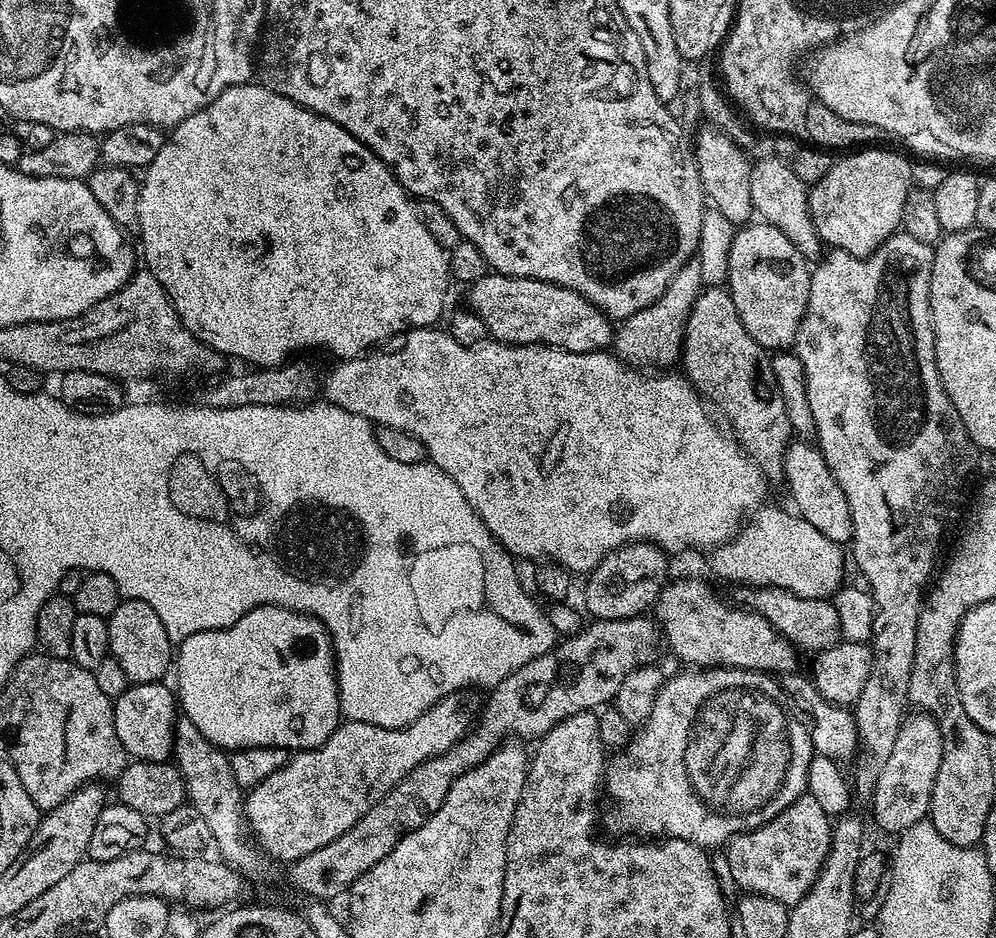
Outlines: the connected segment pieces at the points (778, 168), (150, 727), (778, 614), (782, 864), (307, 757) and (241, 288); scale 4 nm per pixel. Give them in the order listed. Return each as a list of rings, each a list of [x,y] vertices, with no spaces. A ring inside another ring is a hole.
[[[762,156],[753,163],[750,170],[750,202],[752,211],[765,224],[773,224],[790,242],[794,242],[804,259],[812,262],[821,255],[822,241],[808,209],[809,185],[796,177],[794,170],[786,166],[777,156]],[[820,252],[820,253],[819,253]],[[817,255],[817,256],[816,256]],[[816,256],[816,257],[815,257]]]
[[[157,682],[155,684],[132,684],[127,687],[119,697],[114,700],[112,709],[114,710],[114,730],[118,730],[118,738],[122,746],[126,749],[132,760],[149,760],[150,762],[165,762],[172,756],[172,743],[176,740],[176,721],[178,719],[178,697],[171,687],[167,688],[167,683]]]
[[[744,586],[739,589],[743,607],[757,612],[774,630],[778,630],[788,641],[796,645],[797,649],[804,648],[809,654],[824,652],[841,639],[838,610],[835,603],[828,600],[802,598],[790,594],[781,588],[753,588]]]
[[[805,794],[770,822],[733,836],[726,845],[726,855],[735,887],[753,896],[774,898],[774,902],[789,906],[797,904],[806,898],[826,862],[832,825],[826,810],[822,810],[812,796]]]
[[[468,690],[452,692],[434,706],[430,706],[414,722],[410,722],[405,728],[383,728],[357,720],[344,720],[316,748],[305,748],[297,751],[266,782],[254,786],[244,798],[244,819],[247,827],[254,833],[257,845],[269,857],[283,862],[291,862],[302,858],[306,854],[314,854],[322,846],[334,842],[346,830],[353,828],[375,804],[384,799],[414,766],[426,762],[435,756],[441,756],[446,750],[450,750],[468,735],[474,724],[474,712],[472,707],[476,700],[473,693]]]
[[[259,82],[222,90],[222,94],[218,94],[218,98],[211,100],[205,108],[177,124],[165,139],[162,150],[158,150],[158,158],[148,164],[143,176],[136,219],[140,228],[140,244],[144,247],[143,263],[145,260],[147,271],[162,282],[182,326],[186,326],[196,340],[221,352],[225,358],[232,359],[233,356],[256,368],[275,368],[283,365],[291,357],[288,356],[291,352],[300,352],[303,348],[325,348],[333,352],[333,357],[349,360],[383,345],[380,343],[391,336],[399,337],[413,328],[433,327],[439,321],[436,319],[445,315],[444,299],[450,285],[448,252],[434,242],[413,197],[396,181],[391,168],[358,142],[358,138],[346,134],[342,126],[298,106],[290,98],[265,88]]]

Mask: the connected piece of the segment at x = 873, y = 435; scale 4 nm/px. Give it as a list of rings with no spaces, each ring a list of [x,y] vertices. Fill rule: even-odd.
[[[900,230],[868,256],[852,256],[835,250],[827,254],[828,257],[825,255],[811,269],[806,314],[796,335],[794,351],[802,362],[802,370],[806,370],[806,398],[810,398],[810,410],[814,414],[815,443],[824,455],[826,466],[830,466],[830,474],[838,478],[846,502],[850,502],[850,556],[856,559],[861,574],[868,579],[867,587],[876,604],[870,641],[870,678],[866,678],[862,694],[854,700],[859,736],[859,751],[854,756],[854,792],[868,802],[874,794],[878,774],[882,774],[882,766],[886,766],[886,758],[894,750],[894,738],[898,738],[898,730],[904,724],[909,707],[910,674],[914,670],[918,618],[933,575],[932,563],[936,560],[944,527],[952,516],[952,507],[959,502],[960,491],[976,468],[978,449],[968,436],[962,418],[958,418],[958,410],[954,410],[954,402],[950,402],[950,394],[942,386],[936,365],[930,310],[933,245],[918,242],[918,238],[910,238],[910,234]]]

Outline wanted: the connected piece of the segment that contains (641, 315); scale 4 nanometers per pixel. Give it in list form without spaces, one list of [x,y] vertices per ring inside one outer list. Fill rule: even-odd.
[[[696,258],[690,259],[684,263],[682,270],[670,278],[670,286],[662,290],[662,298],[658,298],[646,310],[638,310],[638,314],[630,314],[630,318],[619,321],[618,327],[614,332],[614,352],[626,364],[631,364],[641,370],[668,370],[673,367],[672,364],[681,359],[684,351],[684,331],[690,310],[694,302],[698,299],[706,285],[703,282],[701,267]]]

